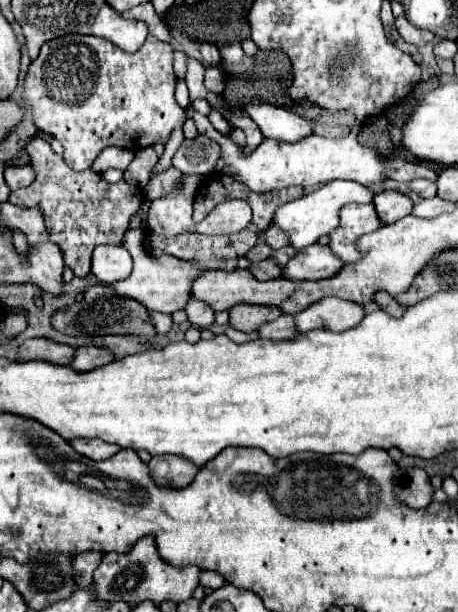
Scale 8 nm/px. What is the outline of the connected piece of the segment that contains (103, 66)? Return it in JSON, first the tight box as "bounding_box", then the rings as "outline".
{"bounding_box":[22,35,186,171],"outline":[[[64,35],[42,45],[40,55],[32,61],[24,79],[22,97],[32,109],[34,125],[56,137],[64,145],[64,161],[74,171],[84,171],[94,163],[104,147],[122,147],[138,151],[156,143],[166,145],[172,131],[186,121],[184,109],[174,99],[176,77],[172,71],[172,47],[154,35],[136,53],[112,47],[110,41],[92,35]]]}

